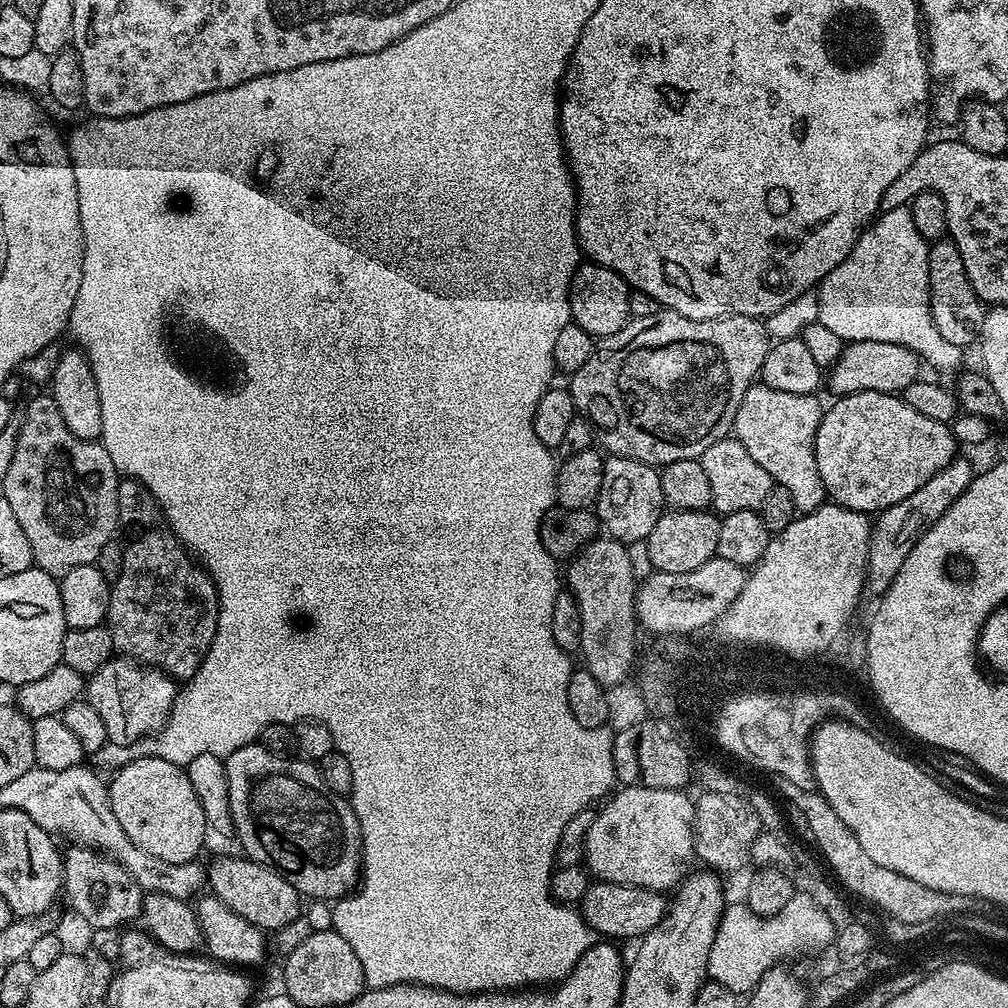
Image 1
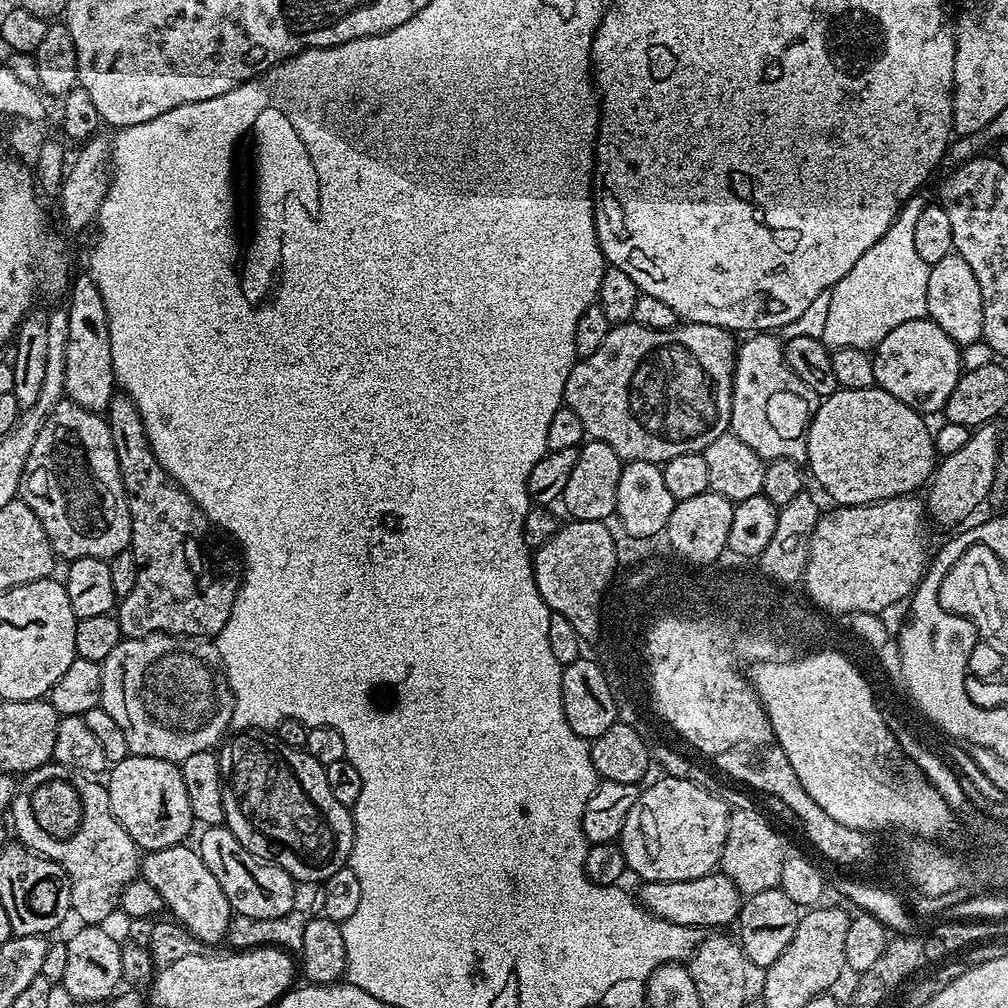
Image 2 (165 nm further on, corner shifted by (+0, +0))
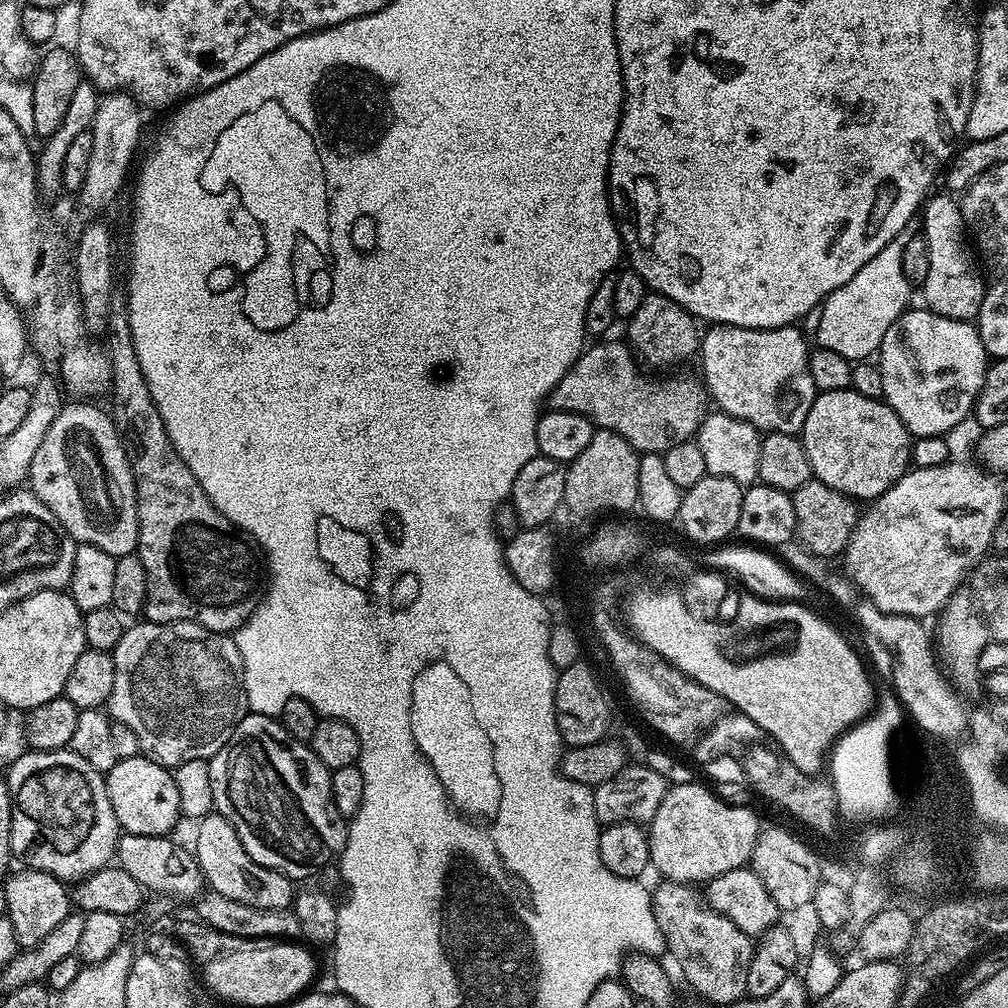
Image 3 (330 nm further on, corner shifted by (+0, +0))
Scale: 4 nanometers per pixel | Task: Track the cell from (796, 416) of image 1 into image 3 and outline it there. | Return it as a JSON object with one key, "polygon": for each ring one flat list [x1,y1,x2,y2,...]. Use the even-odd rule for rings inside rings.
{"polygon":[[712,326,709,332,703,333,698,349,698,361,700,360,700,368,704,371,704,384,708,387,710,395,716,399,715,407,721,412,730,414,736,418,749,420,755,428,760,429,761,433,770,432,790,432,799,433,806,422,806,414,810,414,810,406,815,402,818,390,814,386,814,378,810,378,810,366,808,365,808,357,810,355,810,344,807,344,805,333,799,327,789,326,786,328,734,328,731,326]]}

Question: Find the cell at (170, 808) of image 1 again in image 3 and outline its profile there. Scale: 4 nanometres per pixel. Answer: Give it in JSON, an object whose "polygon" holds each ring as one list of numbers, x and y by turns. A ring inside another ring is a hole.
{"polygon":[[143,754,125,756,106,773,104,785,114,806,121,829,143,836,168,836,176,820,181,819,178,806,178,788,174,786,172,772,156,764]]}

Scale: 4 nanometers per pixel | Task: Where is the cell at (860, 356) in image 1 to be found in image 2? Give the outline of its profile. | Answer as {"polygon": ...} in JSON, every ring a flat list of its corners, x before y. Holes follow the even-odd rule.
{"polygon":[[927,318,906,322,896,332,896,392,894,398,913,406,929,400,936,410,943,409,950,398,950,390,962,374,962,348,955,344,933,320]]}

